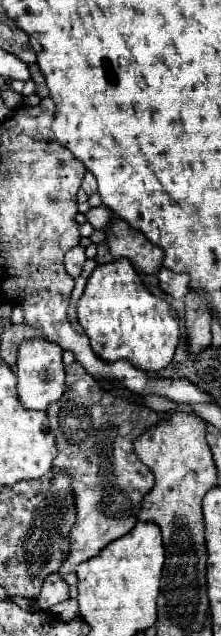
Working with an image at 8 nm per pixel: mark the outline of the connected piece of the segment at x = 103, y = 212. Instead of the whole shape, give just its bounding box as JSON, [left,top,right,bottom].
[86,206,112,230]

